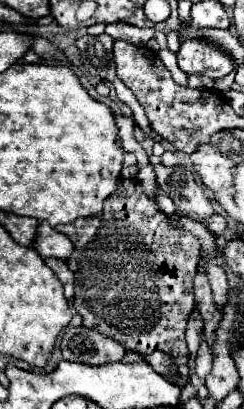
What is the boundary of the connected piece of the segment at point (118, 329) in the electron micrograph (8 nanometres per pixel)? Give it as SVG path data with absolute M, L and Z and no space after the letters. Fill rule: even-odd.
M121 179L115 193L105 199L105 207L99 215L77 219L75 223L59 225L57 229L73 241L73 253L67 259L67 265L75 273L73 305L83 317L83 327L95 329L119 341L125 349L137 351L157 373L167 373L167 365L175 361L183 381L187 381L185 327L195 309L193 277L197 273L199 255L197 237L183 229L169 227L165 213L143 193L137 179Z

